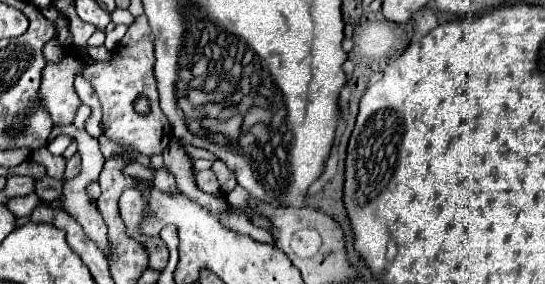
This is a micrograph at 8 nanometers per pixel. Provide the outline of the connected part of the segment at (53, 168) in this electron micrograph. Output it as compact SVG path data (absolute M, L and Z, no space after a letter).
M39 148L39 152L31 154L31 160L43 164L47 176L63 178L63 172L65 172L65 158L63 156L53 156L47 148Z

